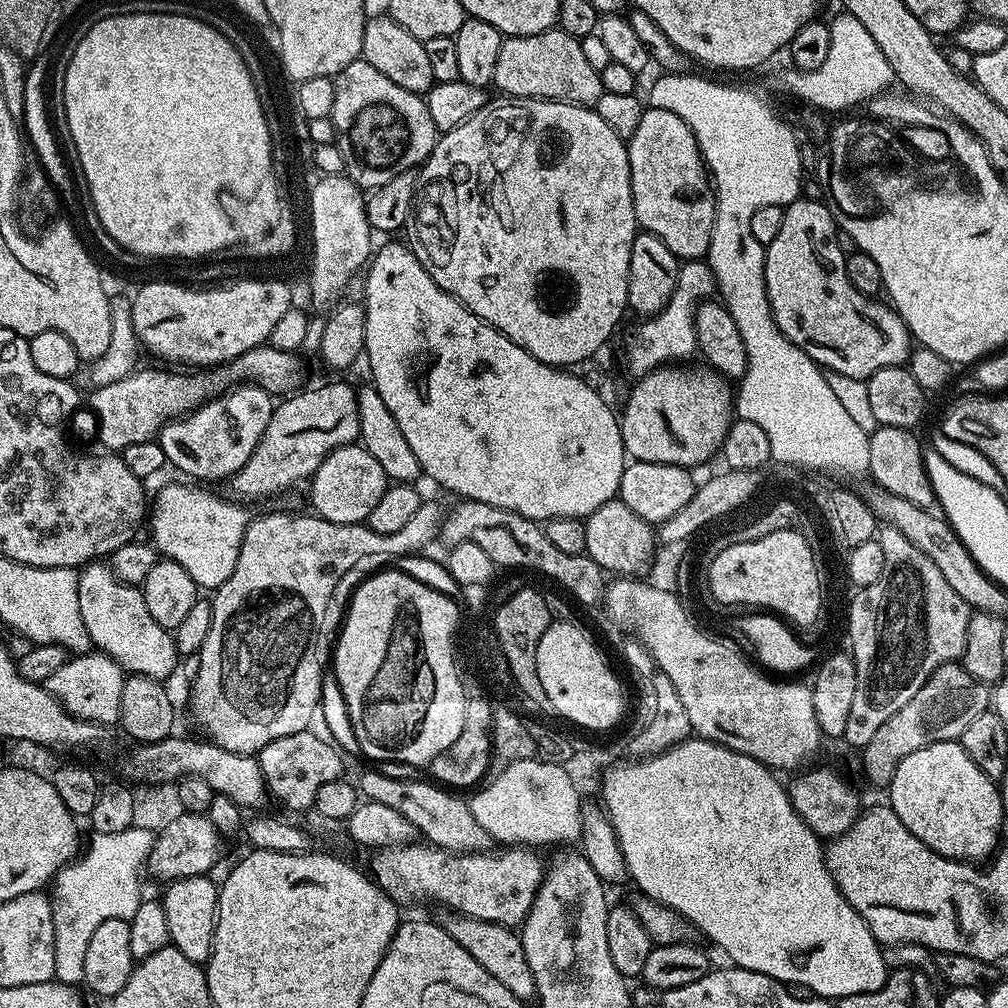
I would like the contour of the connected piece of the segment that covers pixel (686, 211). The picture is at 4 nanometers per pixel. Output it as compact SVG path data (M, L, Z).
M645 107L642 122L638 122L638 130L626 143L630 158L630 186L637 225L643 231L662 238L662 242L666 242L668 249L681 261L707 257L710 234L714 230L716 194L708 167L704 165L700 147L690 126L686 126L686 122L678 118L678 114L670 114L670 110Z

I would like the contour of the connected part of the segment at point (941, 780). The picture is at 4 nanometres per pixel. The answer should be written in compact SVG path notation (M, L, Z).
M943 740L922 750L914 750L914 754L906 754L906 758L898 762L898 770L894 770L894 778L887 785L886 792L892 799L889 800L890 807L898 814L898 818L902 818L902 826L906 826L906 830L910 830L910 834L914 834L923 844L930 846L930 850L951 860L984 862L997 851L1001 843L999 840L1000 827L1004 824L1004 800L996 788L999 788L997 781L986 778L986 774L982 774L982 770L974 766L970 754L966 754L959 742Z

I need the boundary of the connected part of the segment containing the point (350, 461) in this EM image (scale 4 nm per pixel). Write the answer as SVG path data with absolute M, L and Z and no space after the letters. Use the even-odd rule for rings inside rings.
M360 442L335 448L329 456L325 456L322 466L312 473L311 484L311 511L335 524L365 523L370 510L378 506L382 494L390 487L388 476L377 459Z

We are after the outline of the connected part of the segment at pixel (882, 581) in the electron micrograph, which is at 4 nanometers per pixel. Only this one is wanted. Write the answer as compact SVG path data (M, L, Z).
M884 526L879 529L878 539L882 546L882 558L884 559L884 573L874 586L868 587L860 599L855 602L852 612L852 634L856 640L856 659L853 660L858 674L858 686L854 686L854 702L850 706L850 719L846 722L846 730L842 737L856 750L862 750L870 738L890 714L898 714L918 690L944 664L951 664L959 661L964 655L966 646L966 634L970 626L970 618L974 615L973 609L968 607L958 593L942 578L938 566L930 560L918 548L902 530L891 526Z

